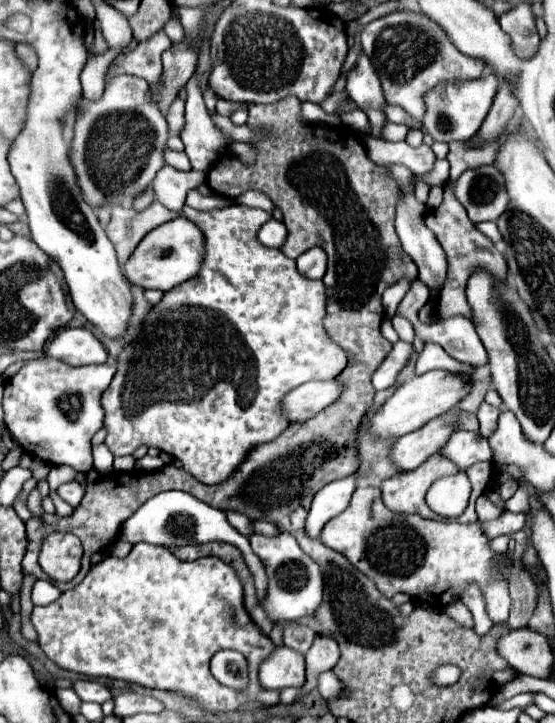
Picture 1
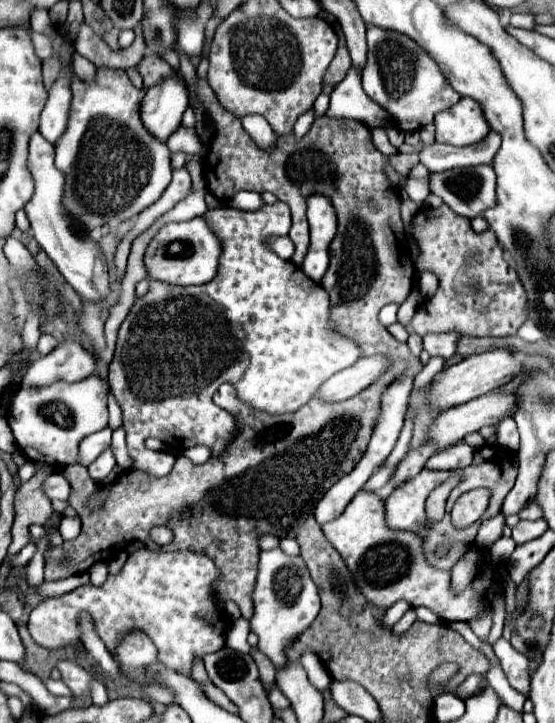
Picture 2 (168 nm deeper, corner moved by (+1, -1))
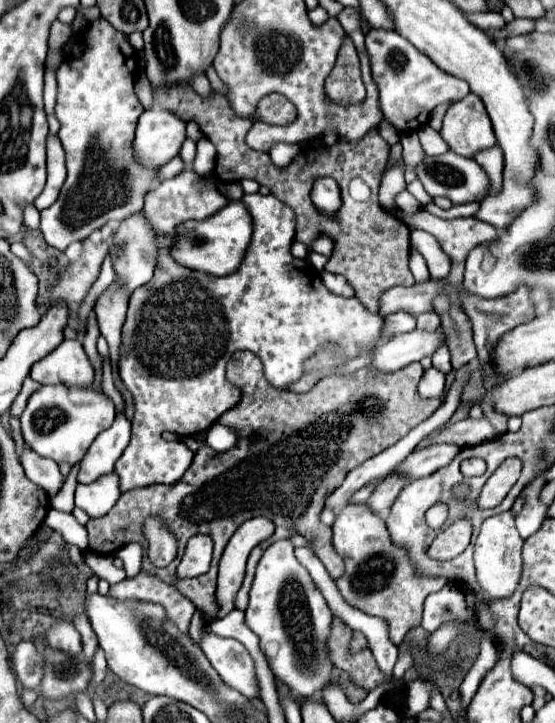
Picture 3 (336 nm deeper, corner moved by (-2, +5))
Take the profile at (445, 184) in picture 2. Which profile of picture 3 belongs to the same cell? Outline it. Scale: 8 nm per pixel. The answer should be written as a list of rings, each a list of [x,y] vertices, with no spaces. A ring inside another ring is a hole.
[[[449,151],[445,155],[439,155],[439,157],[425,157],[423,163],[417,165],[415,173],[417,173],[417,179],[423,183],[425,191],[431,197],[447,197],[447,199],[451,199],[453,205],[481,201],[487,195],[489,177],[487,177],[485,169],[479,167],[473,159],[461,157],[453,151]]]

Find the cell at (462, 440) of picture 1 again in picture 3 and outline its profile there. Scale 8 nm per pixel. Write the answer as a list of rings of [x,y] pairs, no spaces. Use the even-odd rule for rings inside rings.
[[[431,445],[421,451],[413,451],[395,471],[405,473],[411,479],[427,477],[429,473],[449,465],[449,461],[453,461],[459,451],[461,447],[457,445]]]

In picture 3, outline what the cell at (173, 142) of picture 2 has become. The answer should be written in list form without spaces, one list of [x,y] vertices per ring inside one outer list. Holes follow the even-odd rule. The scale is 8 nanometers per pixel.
[[[187,139],[183,145],[181,145],[181,159],[185,161],[185,165],[187,165],[187,169],[191,167],[191,163],[193,163],[193,157],[195,157],[195,141],[193,139]]]

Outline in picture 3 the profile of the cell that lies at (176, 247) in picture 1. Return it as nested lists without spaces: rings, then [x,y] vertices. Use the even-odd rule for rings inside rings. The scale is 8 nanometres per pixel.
[[[231,201],[221,211],[203,221],[185,221],[177,225],[177,239],[171,245],[171,257],[187,269],[203,271],[209,275],[229,275],[241,265],[245,249],[251,241],[251,231],[253,225],[247,209],[241,201]]]

